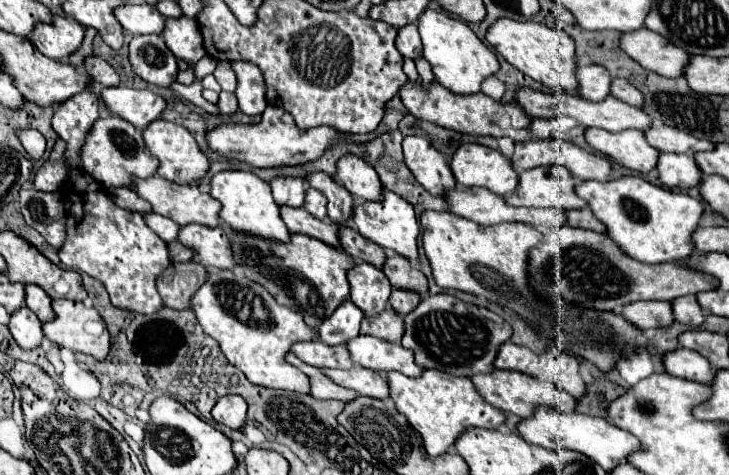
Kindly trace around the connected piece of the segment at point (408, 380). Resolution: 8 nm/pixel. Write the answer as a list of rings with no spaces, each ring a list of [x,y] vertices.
[[[423,369],[421,377],[403,377],[403,373],[387,373],[389,397],[393,399],[399,413],[403,413],[409,425],[423,437],[423,447],[429,457],[437,457],[453,445],[453,439],[459,437],[465,427],[489,427],[497,429],[505,415],[503,411],[489,405],[473,387],[467,377],[455,377],[441,373],[437,369]]]

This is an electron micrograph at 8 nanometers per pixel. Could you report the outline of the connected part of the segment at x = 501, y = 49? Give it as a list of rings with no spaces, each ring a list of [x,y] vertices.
[[[499,17],[487,29],[485,39],[497,53],[501,53],[521,73],[547,85],[555,92],[561,89],[563,93],[575,93],[577,89],[575,45],[573,45],[573,39],[565,31],[551,29],[535,21],[515,21],[509,17]]]

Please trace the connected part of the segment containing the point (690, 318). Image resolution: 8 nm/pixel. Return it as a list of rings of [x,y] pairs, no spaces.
[[[685,295],[685,297],[677,297],[673,303],[673,317],[675,321],[689,325],[689,327],[699,327],[703,323],[703,313],[701,307],[695,299],[695,295]]]

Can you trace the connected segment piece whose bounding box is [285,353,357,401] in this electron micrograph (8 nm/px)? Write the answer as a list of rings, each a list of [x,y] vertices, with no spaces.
[[[287,353],[285,359],[287,359],[291,365],[299,367],[299,369],[309,377],[309,381],[311,381],[311,395],[313,395],[313,397],[317,397],[317,399],[349,401],[349,399],[353,399],[353,395],[357,395],[357,393],[353,393],[351,389],[345,389],[345,387],[341,387],[341,385],[335,385],[329,377],[325,377],[325,375],[321,373],[319,367],[313,367],[313,365],[303,363],[303,361],[297,359],[293,353]]]

